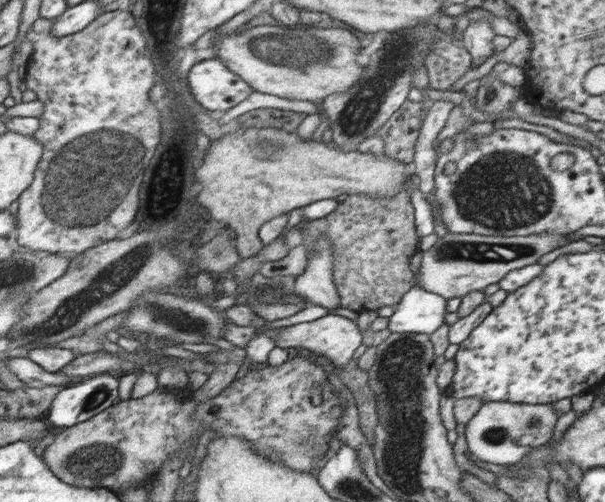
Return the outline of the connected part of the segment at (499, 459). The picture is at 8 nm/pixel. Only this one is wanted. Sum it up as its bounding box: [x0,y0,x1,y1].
[464,401,556,465]

